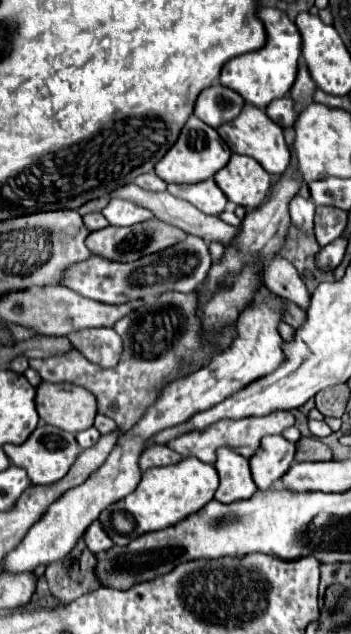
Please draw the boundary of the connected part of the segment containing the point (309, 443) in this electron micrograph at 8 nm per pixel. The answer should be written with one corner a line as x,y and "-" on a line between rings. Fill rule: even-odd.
300,438
296,448
298,462
324,462
332,460
332,450
318,438

